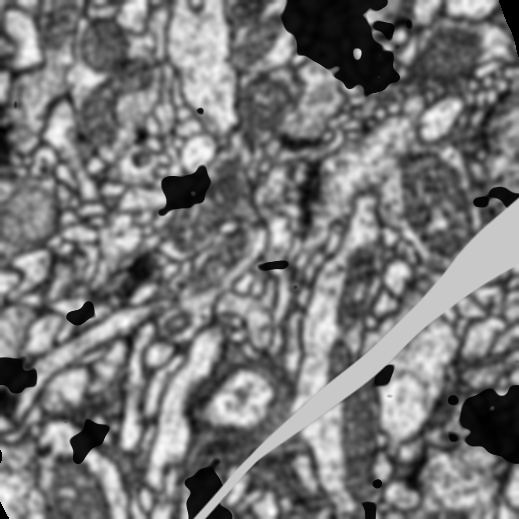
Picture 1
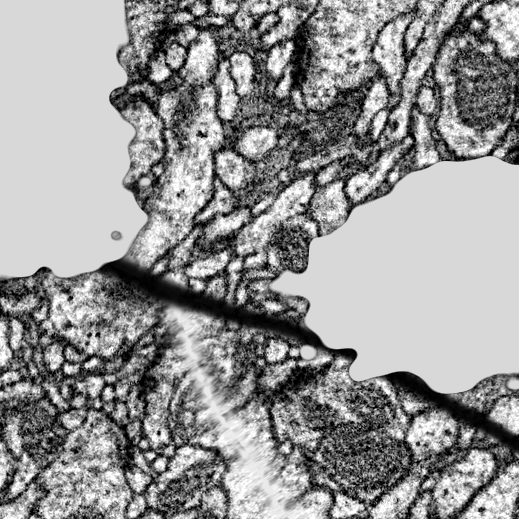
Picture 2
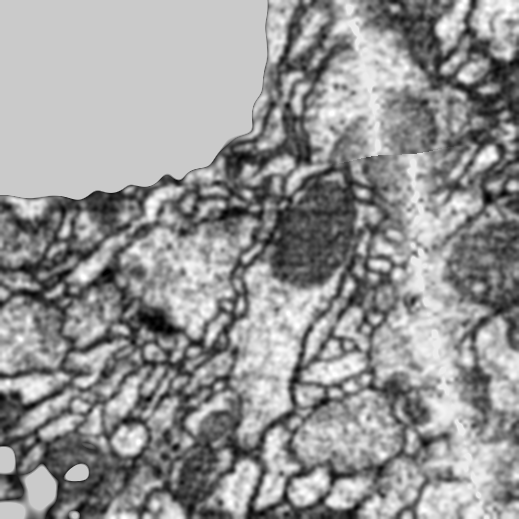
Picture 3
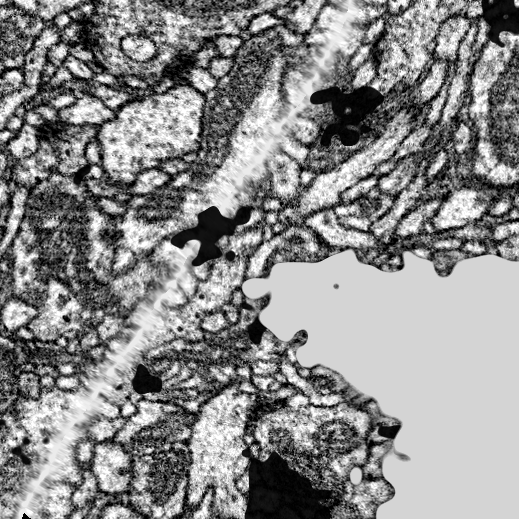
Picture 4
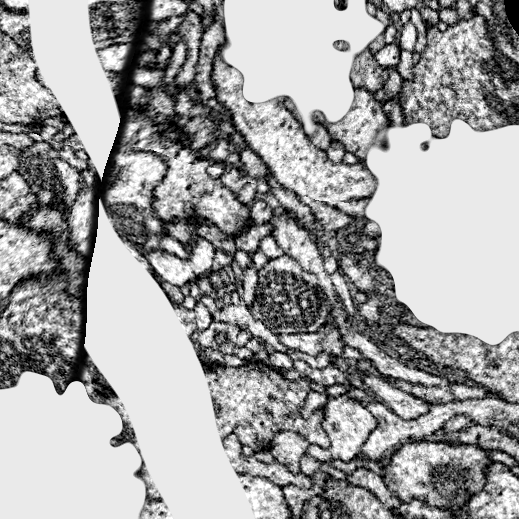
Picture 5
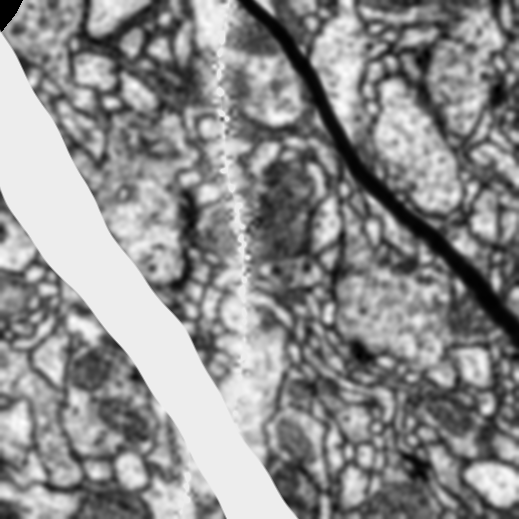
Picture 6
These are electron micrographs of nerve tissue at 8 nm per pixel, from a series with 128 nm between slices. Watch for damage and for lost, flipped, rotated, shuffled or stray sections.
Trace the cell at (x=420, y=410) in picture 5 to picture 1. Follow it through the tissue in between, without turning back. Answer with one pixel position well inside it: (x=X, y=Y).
(x=218, y=266)

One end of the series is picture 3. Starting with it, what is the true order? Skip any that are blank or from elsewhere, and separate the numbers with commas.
3, 6, 1, 4, 2, 5

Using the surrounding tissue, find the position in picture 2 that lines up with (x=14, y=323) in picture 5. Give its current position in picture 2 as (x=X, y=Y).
(x=298, y=439)

